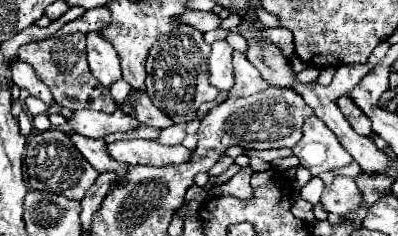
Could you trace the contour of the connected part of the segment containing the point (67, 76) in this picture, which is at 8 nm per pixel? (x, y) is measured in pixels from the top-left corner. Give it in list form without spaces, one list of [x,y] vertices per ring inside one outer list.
[[[74,33],[66,35],[62,39],[46,39],[46,41],[34,41],[28,45],[22,45],[18,49],[20,61],[28,61],[34,65],[36,73],[50,85],[50,91],[54,93],[54,99],[58,105],[68,107],[72,111],[78,109],[98,109],[98,111],[114,111],[116,105],[112,101],[112,95],[108,89],[102,89],[98,81],[94,81],[94,75],[88,69],[86,61],[86,35]]]

